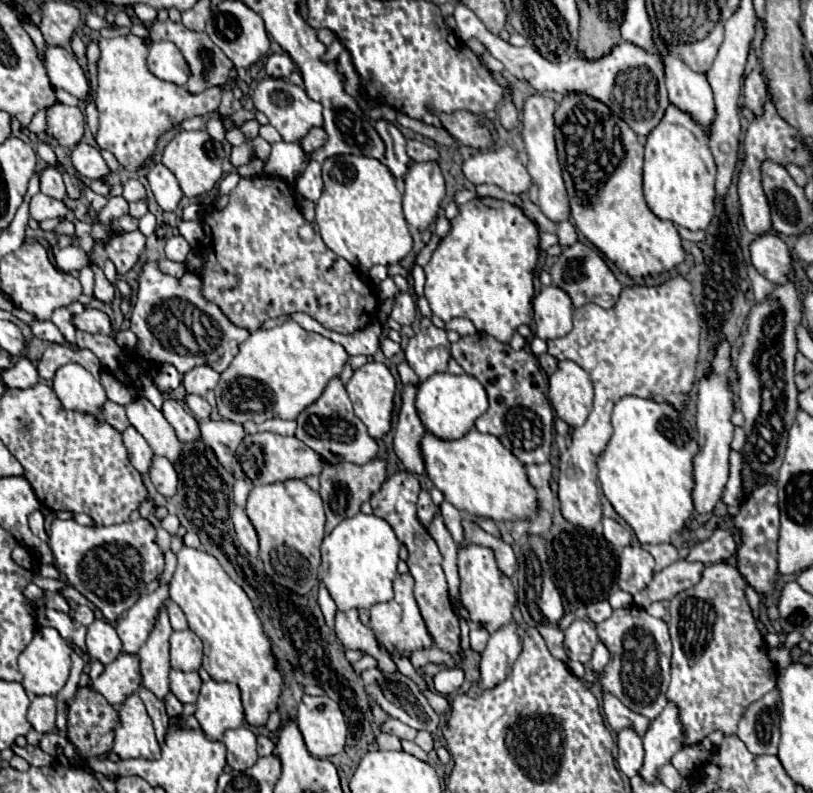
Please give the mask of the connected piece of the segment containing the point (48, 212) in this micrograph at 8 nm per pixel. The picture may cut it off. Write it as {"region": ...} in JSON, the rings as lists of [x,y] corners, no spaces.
{"region":[[[36,194],[30,200],[30,218],[38,220],[38,222],[50,220],[50,218],[64,218],[68,222],[78,224],[74,212],[64,204],[64,200],[56,200],[46,194]]]}

